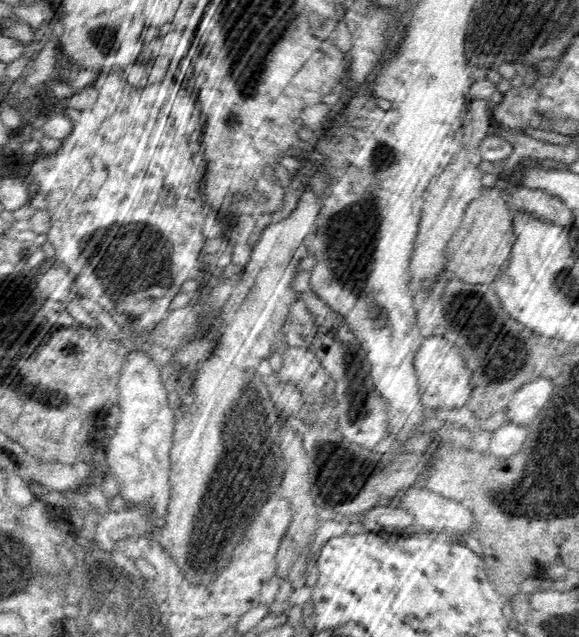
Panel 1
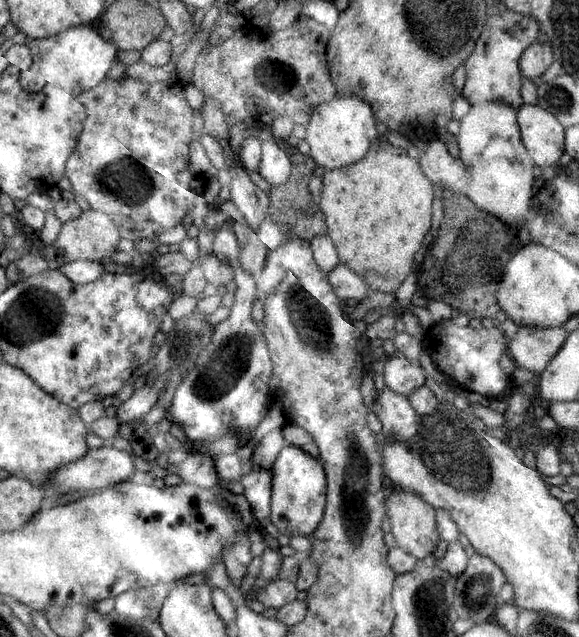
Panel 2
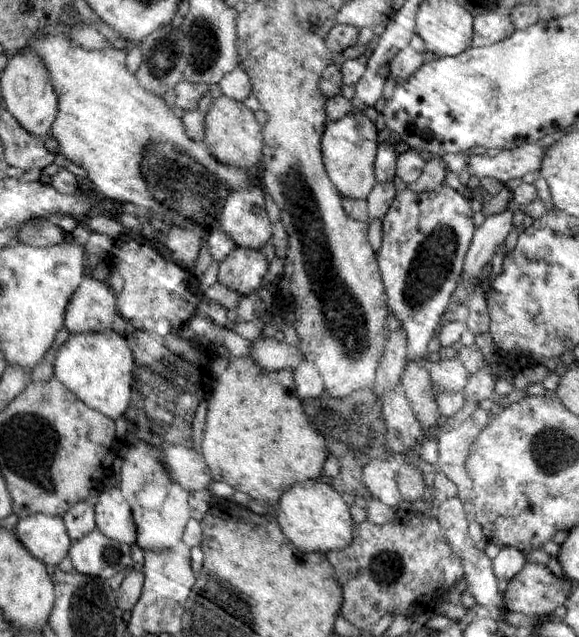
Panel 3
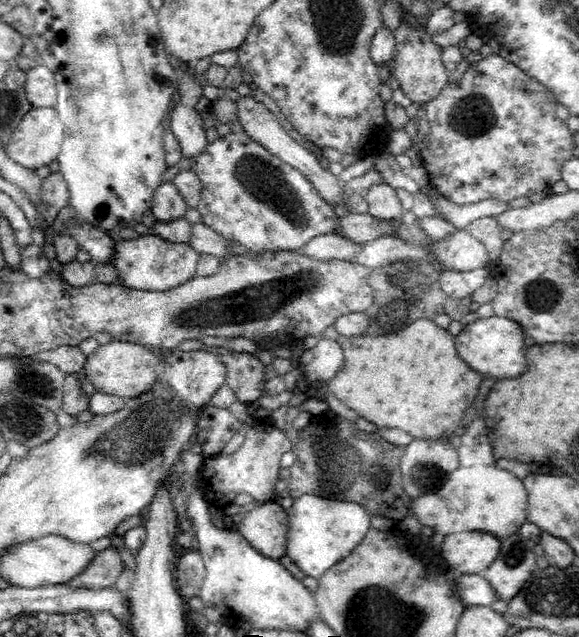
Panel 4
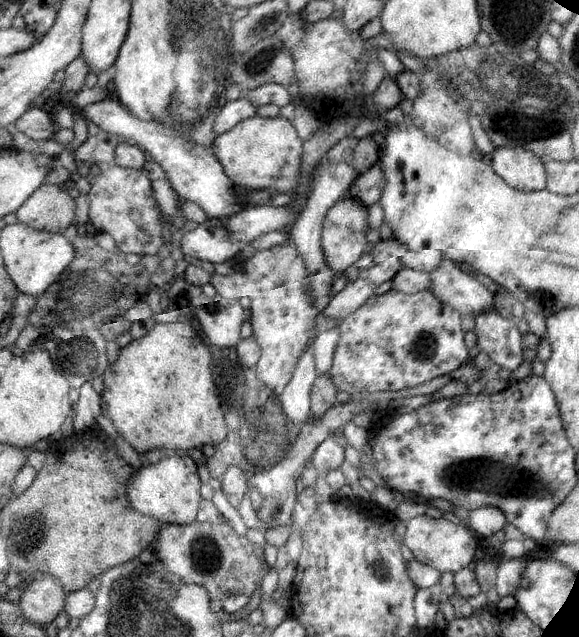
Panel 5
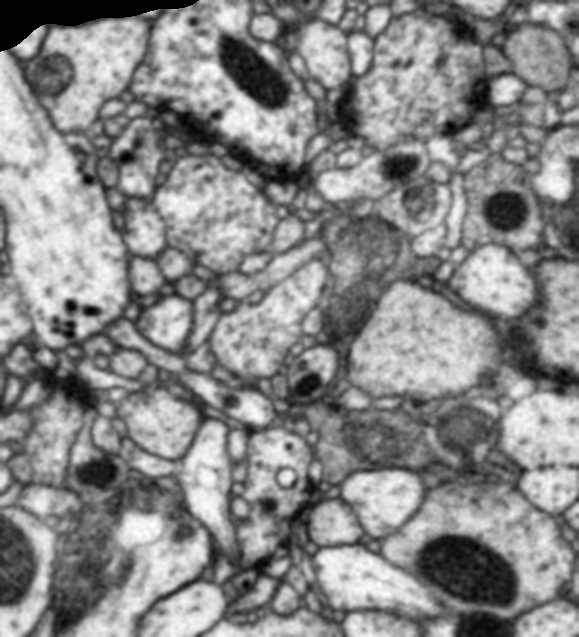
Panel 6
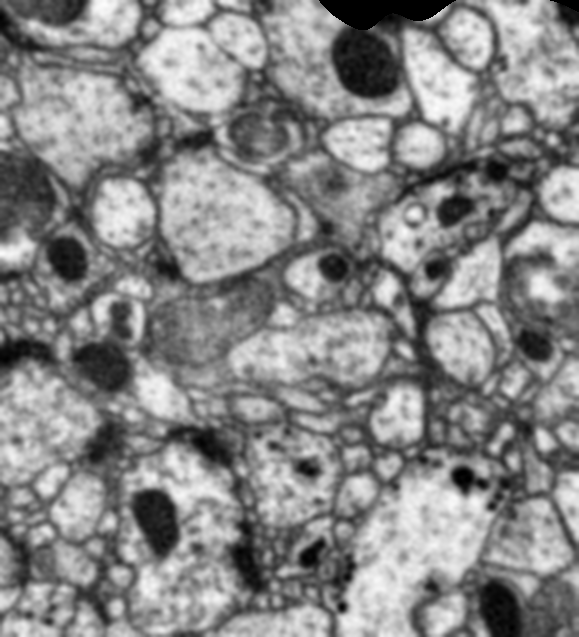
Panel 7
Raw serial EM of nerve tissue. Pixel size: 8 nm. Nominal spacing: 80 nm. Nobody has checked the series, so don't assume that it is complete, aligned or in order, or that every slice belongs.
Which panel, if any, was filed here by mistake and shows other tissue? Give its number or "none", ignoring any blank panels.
1

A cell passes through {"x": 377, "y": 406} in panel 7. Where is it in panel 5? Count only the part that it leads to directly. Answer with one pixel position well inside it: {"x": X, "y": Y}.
{"x": 343, "y": 239}

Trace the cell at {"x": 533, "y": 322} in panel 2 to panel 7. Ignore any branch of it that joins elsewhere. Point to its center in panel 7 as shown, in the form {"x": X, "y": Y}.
{"x": 361, "y": 143}

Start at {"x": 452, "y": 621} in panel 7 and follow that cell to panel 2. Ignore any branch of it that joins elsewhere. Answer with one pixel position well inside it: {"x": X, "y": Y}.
{"x": 188, "y": 620}

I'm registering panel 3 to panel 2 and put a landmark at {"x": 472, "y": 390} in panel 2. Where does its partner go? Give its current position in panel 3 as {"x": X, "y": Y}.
{"x": 151, "y": 249}

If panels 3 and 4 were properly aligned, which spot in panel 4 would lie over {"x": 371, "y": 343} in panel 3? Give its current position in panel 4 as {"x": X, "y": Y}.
{"x": 335, "y": 264}

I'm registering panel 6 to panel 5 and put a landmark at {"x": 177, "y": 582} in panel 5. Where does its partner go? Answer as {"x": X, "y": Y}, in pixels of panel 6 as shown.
{"x": 548, "y": 211}

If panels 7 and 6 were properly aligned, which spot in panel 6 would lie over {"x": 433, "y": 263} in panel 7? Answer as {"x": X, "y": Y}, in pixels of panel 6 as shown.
{"x": 240, "y": 460}

